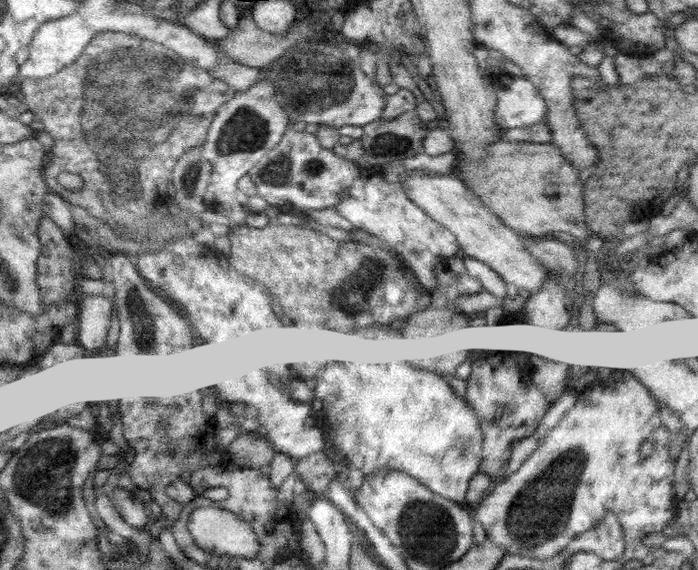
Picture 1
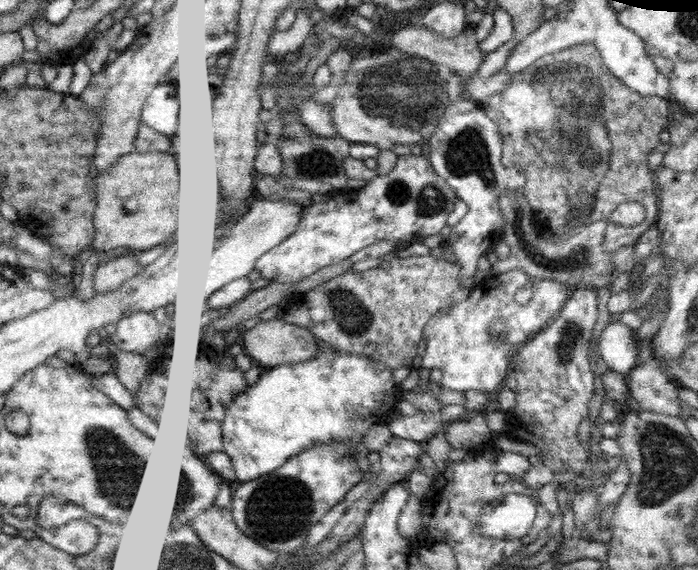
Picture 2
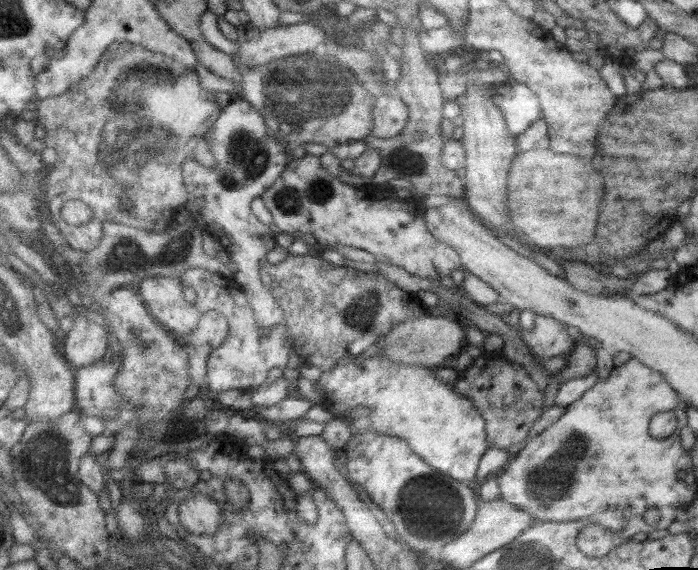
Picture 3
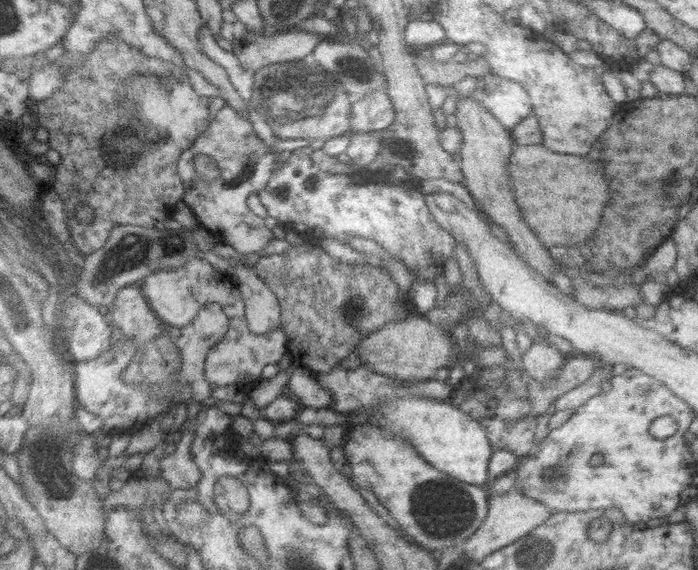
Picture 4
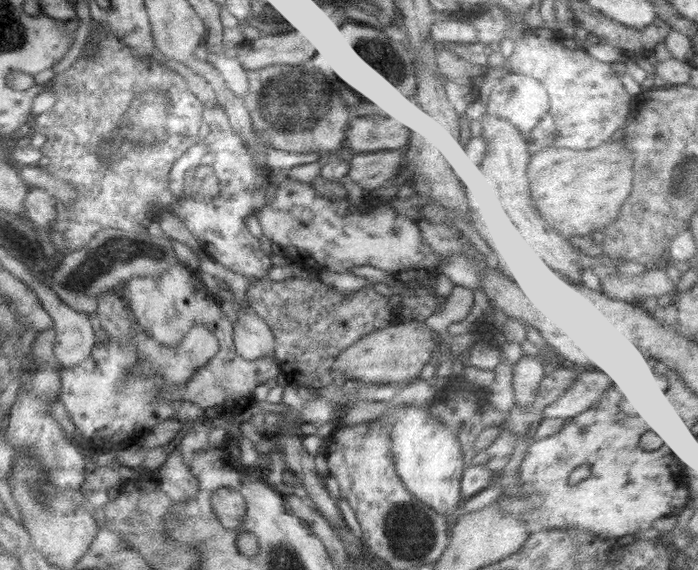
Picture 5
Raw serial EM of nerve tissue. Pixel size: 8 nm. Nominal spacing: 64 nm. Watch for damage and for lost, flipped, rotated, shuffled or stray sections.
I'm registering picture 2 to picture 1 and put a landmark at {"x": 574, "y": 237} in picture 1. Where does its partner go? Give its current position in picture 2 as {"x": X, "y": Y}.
{"x": 106, "y": 252}

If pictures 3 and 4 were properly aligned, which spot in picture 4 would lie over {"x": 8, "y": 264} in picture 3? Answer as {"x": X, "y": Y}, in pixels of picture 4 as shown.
{"x": 21, "y": 266}

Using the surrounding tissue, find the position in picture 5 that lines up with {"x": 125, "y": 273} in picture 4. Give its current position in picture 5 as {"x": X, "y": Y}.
{"x": 110, "y": 277}

